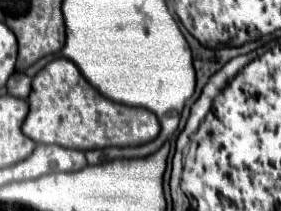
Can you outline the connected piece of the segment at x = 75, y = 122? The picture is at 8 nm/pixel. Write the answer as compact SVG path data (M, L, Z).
M67 58L49 62L35 78L29 96L29 114L23 134L37 144L59 144L77 150L103 150L109 146L141 146L159 136L159 120L145 108L133 108L113 102L99 94Z

